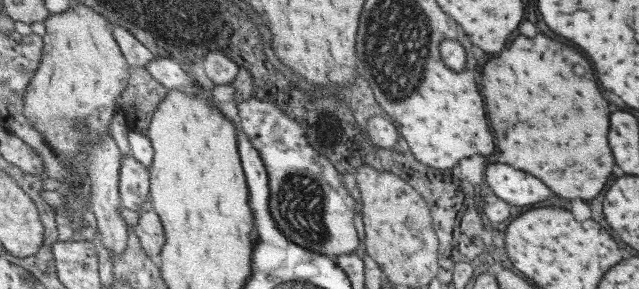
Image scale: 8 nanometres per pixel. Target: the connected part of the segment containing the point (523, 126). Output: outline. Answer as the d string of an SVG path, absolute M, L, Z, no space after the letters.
M537 34L535 38L525 38L525 36L517 36L507 48L503 48L495 58L487 60L483 64L481 70L481 94L485 96L485 108L489 108L489 120L493 120L493 136L497 136L497 152L499 152L499 160L503 164L513 164L513 168L521 168L523 172L529 172L531 176L539 178L551 192L555 192L561 198L593 198L597 196L597 192L603 188L603 184L607 182L611 168L613 168L613 156L609 152L607 146L607 124L609 124L609 112L607 112L607 100L601 98L599 90L597 90L597 82L591 70L591 64L573 48L555 42L547 36Z

